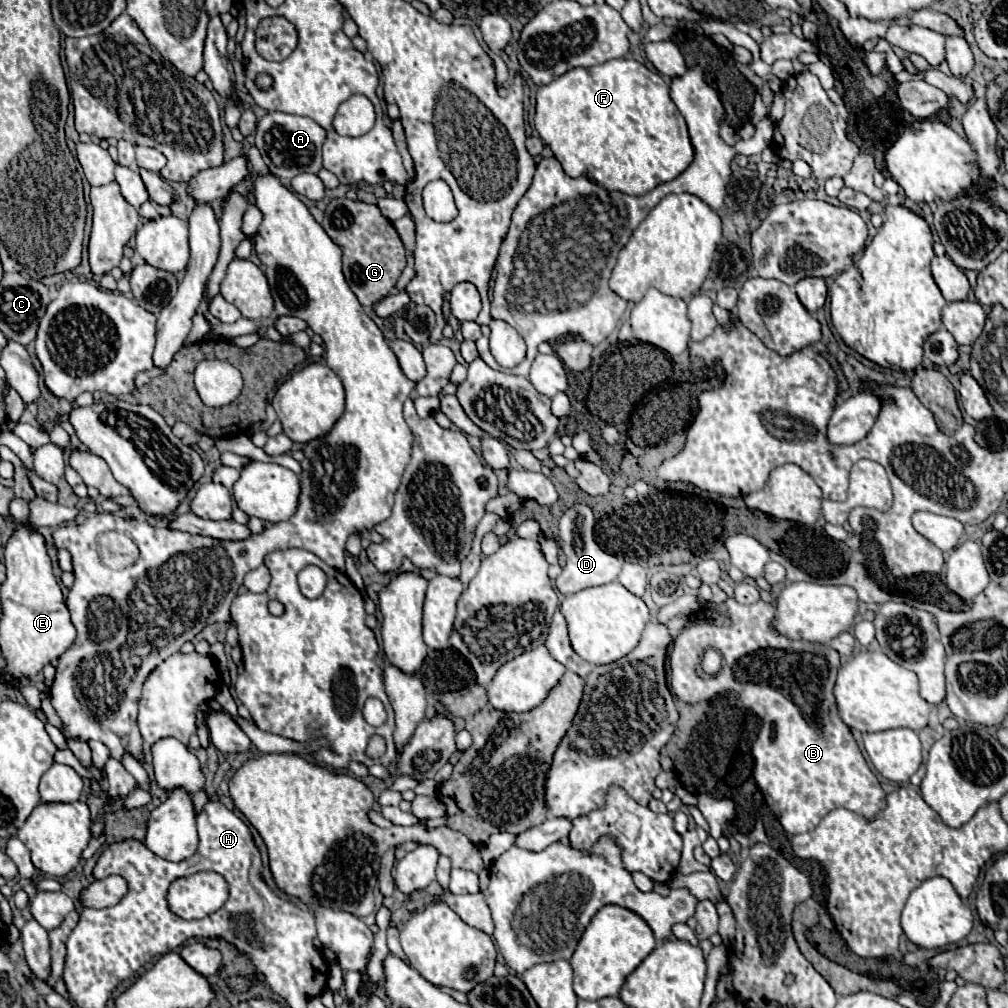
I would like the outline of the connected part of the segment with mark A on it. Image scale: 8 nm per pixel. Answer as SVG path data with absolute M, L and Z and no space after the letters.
M266 113L256 127L256 147L274 175L284 183L300 173L318 173L322 169L322 143L326 131L308 117L288 113Z

